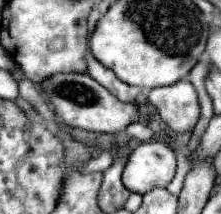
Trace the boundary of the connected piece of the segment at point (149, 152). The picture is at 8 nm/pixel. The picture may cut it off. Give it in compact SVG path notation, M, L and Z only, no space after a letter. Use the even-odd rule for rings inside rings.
M149 141L141 143L127 159L123 185L131 193L145 195L155 187L167 187L175 175L175 155L171 147Z

